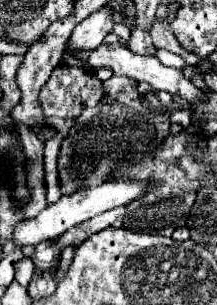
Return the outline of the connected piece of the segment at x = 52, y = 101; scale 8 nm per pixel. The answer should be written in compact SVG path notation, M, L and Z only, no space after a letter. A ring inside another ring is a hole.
M57 66L39 92L39 104L45 116L77 118L85 108L97 106L101 100L103 100L103 82L97 76L89 76L89 70L81 66Z

